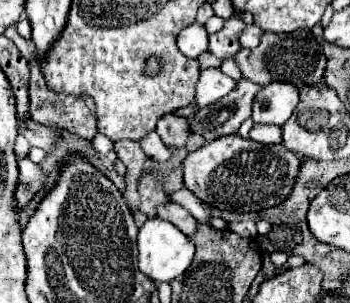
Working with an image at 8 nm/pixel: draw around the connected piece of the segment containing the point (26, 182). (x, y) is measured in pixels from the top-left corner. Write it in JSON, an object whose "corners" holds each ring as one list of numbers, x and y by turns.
{"corners":[[29,156,19,160,19,188,17,188,17,206,25,206,33,194,43,186,45,176,41,174,41,168,29,160]]}

